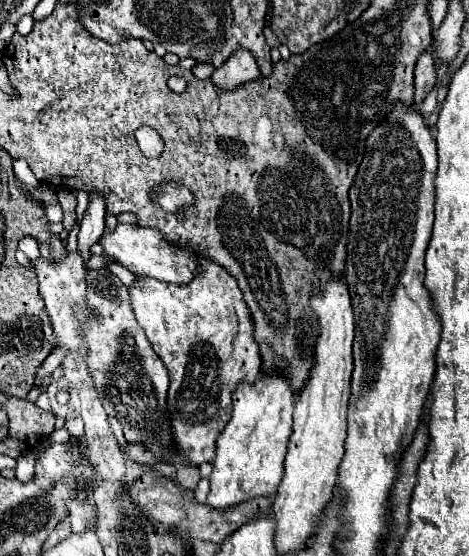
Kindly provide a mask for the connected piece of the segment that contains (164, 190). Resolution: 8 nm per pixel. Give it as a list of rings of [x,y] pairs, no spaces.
[[[167,183],[167,185],[161,185],[157,191],[155,191],[155,201],[167,209],[167,211],[179,211],[181,207],[185,205],[191,205],[195,201],[195,197],[191,195],[191,191],[183,185],[177,185],[177,183]]]

